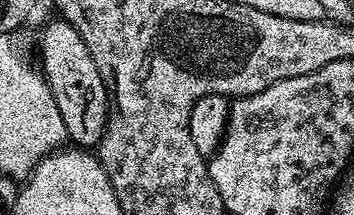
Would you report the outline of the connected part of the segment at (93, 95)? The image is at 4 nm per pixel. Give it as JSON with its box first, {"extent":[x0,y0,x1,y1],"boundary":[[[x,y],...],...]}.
{"extent":[39,19,107,150],"boundary":[[[54,19],[44,26],[43,33],[39,36],[39,56],[43,59],[41,75],[51,87],[57,110],[61,110],[61,122],[65,122],[67,140],[72,145],[91,150],[98,145],[107,129],[107,87],[81,34],[77,34],[77,30],[68,20]]]}

